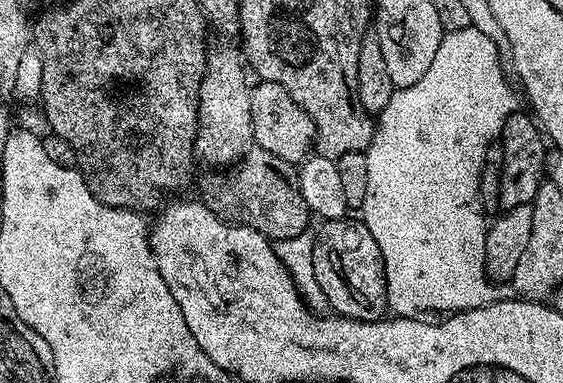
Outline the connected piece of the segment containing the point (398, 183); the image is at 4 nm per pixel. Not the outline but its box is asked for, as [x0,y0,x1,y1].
[361,29,520,315]

